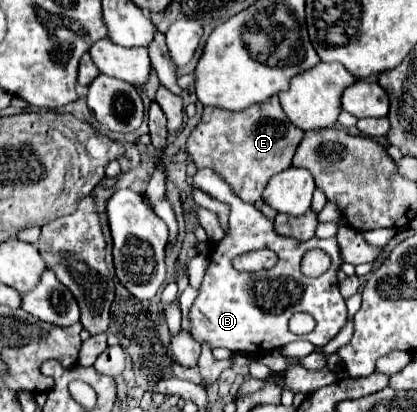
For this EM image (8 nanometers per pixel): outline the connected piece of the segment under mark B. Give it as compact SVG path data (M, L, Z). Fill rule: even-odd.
M198 170L194 176L194 188L200 188L204 194L230 206L230 228L226 230L222 242L212 246L210 266L188 312L190 336L200 344L208 344L210 348L222 346L232 352L260 356L262 352L276 350L288 342L298 340L300 336L288 330L288 320L294 312L308 312L316 320L316 328L302 338L312 342L316 348L324 348L342 330L348 316L346 302L338 290L336 278L336 270L342 264L336 238L312 238L308 242L296 242L294 238L276 234L272 230L272 220L264 218L254 206L240 202L240 198L232 194L230 186L212 170ZM260 248L270 248L276 252L278 262L274 268L262 272L238 272L232 266L232 260L238 254ZM314 248L326 252L332 258L332 266L318 278L310 278L300 272L302 256Z

